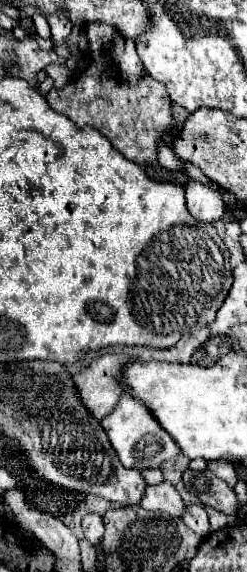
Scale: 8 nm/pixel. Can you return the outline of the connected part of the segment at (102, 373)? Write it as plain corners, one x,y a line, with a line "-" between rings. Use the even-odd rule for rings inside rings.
103,355
95,359
87,369
73,375
83,403
97,419
109,415
121,399
121,393
125,391
121,375
125,371
125,363
131,361
135,359
123,355

